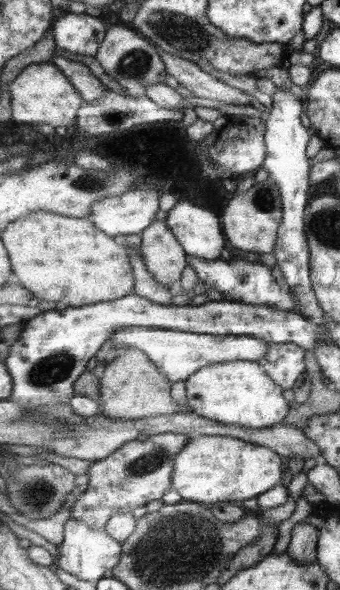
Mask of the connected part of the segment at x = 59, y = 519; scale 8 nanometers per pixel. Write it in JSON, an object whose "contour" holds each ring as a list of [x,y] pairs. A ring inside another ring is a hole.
{"contour":[[[76,489],[69,495],[69,500],[62,505],[62,508],[50,518],[38,520],[24,520],[24,526],[38,534],[42,535],[48,542],[58,546],[64,538],[65,522],[71,517],[71,506],[75,504],[75,500],[84,494],[84,491]]]}

